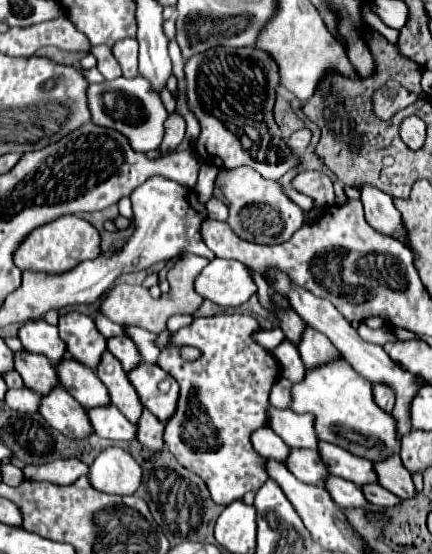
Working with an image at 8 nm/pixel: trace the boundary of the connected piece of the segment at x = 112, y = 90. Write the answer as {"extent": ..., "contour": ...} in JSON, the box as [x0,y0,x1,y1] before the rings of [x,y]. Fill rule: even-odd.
{"extent":[86,76,170,152],"contour":[[[134,76],[134,78],[114,78],[114,80],[104,80],[100,84],[90,84],[86,90],[88,98],[88,110],[90,110],[90,120],[98,126],[114,128],[122,136],[128,138],[134,150],[138,152],[150,152],[156,150],[158,144],[164,138],[164,122],[168,120],[170,112],[166,110],[160,92],[152,88],[152,84],[144,76]]]}

